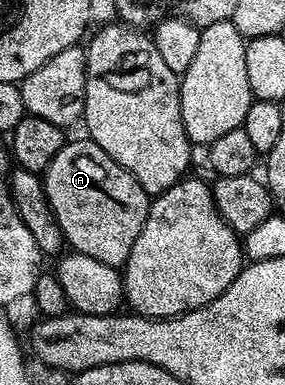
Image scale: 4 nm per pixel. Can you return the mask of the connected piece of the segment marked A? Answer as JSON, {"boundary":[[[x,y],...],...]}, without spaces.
{"boundary":[[[89,139],[83,141],[67,140],[60,151],[56,151],[56,159],[48,163],[44,174],[46,186],[46,202],[54,212],[54,218],[60,223],[65,244],[75,253],[83,253],[92,259],[100,259],[100,263],[108,263],[115,267],[125,266],[128,255],[132,251],[132,243],[136,243],[136,235],[144,227],[150,210],[151,194],[140,187],[138,180],[129,173],[108,151],[104,151],[97,143]]]}

